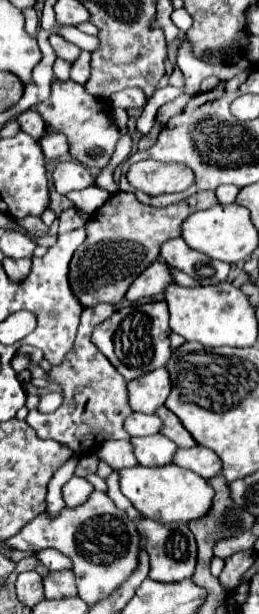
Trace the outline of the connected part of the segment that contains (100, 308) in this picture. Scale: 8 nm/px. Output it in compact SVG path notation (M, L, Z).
M100 303L96 307L88 307L82 311L82 319L78 327L78 335L74 341L74 349L68 351L68 357L52 369L52 375L62 385L64 403L54 413L40 413L32 409L26 417L26 423L38 433L42 439L54 439L72 449L74 455L82 457L96 449L102 441L108 439L130 439L124 431L124 421L132 415L132 407L128 405L128 389L124 377L112 369L110 361L96 349L90 341L92 329L106 321L114 313L114 305Z

